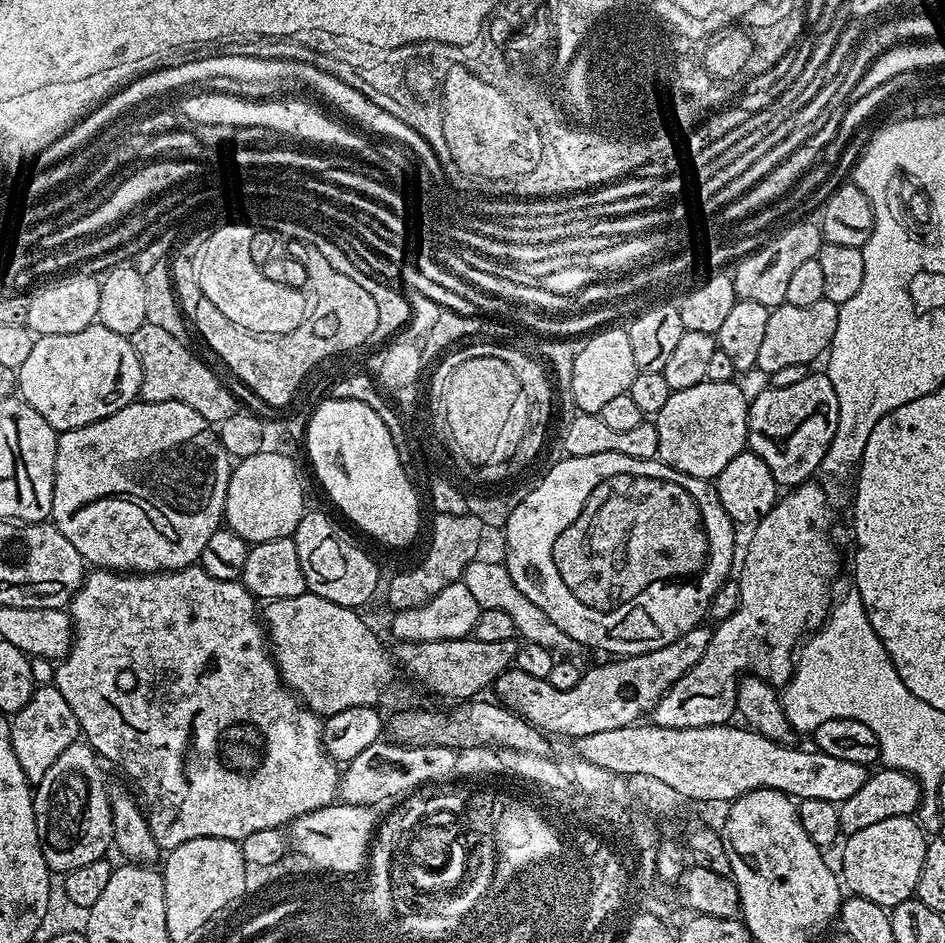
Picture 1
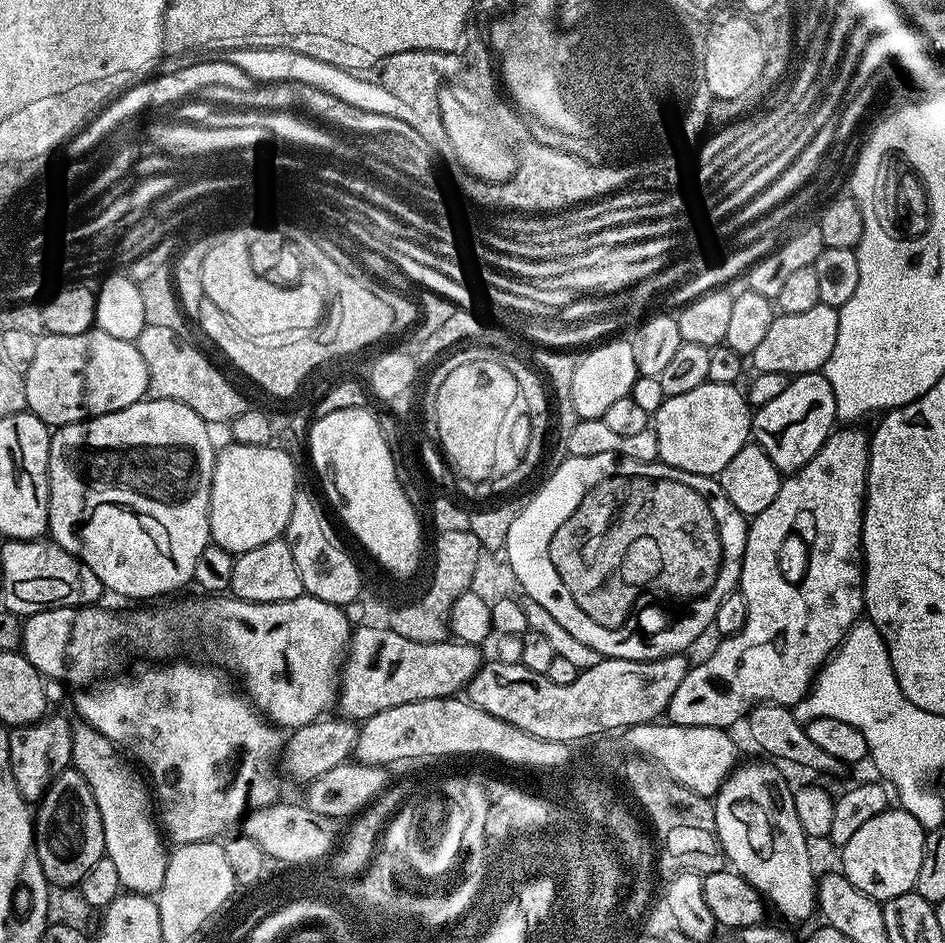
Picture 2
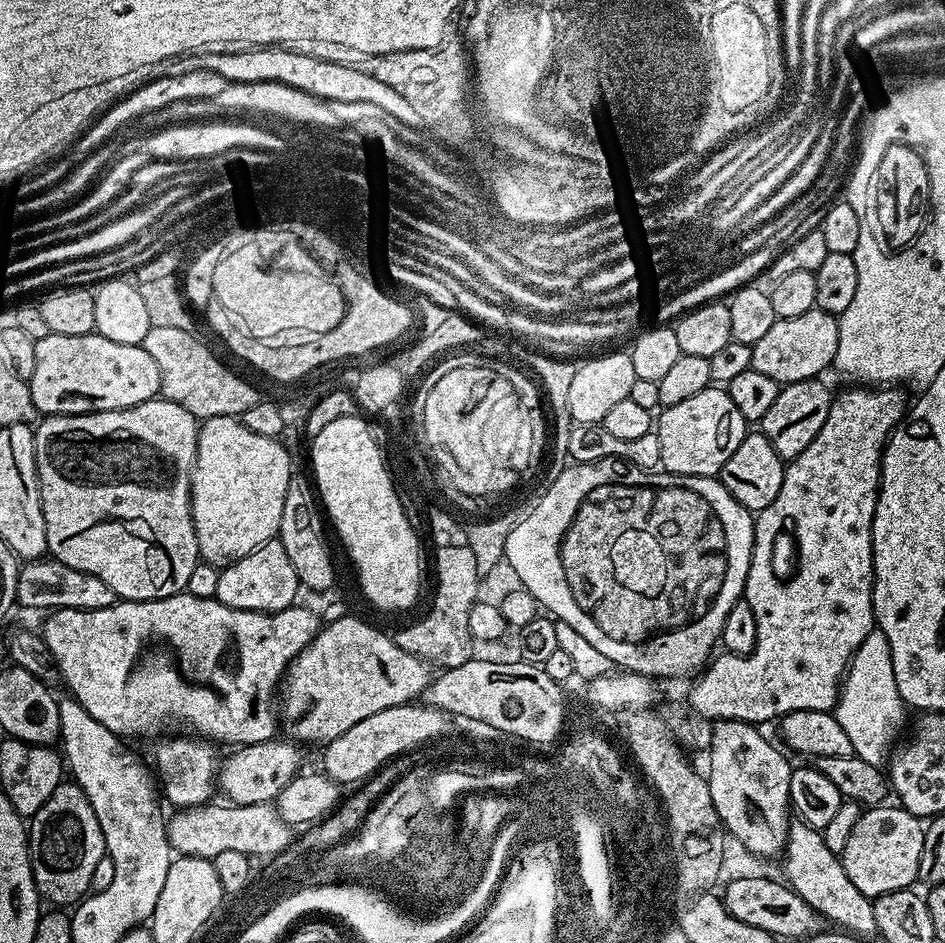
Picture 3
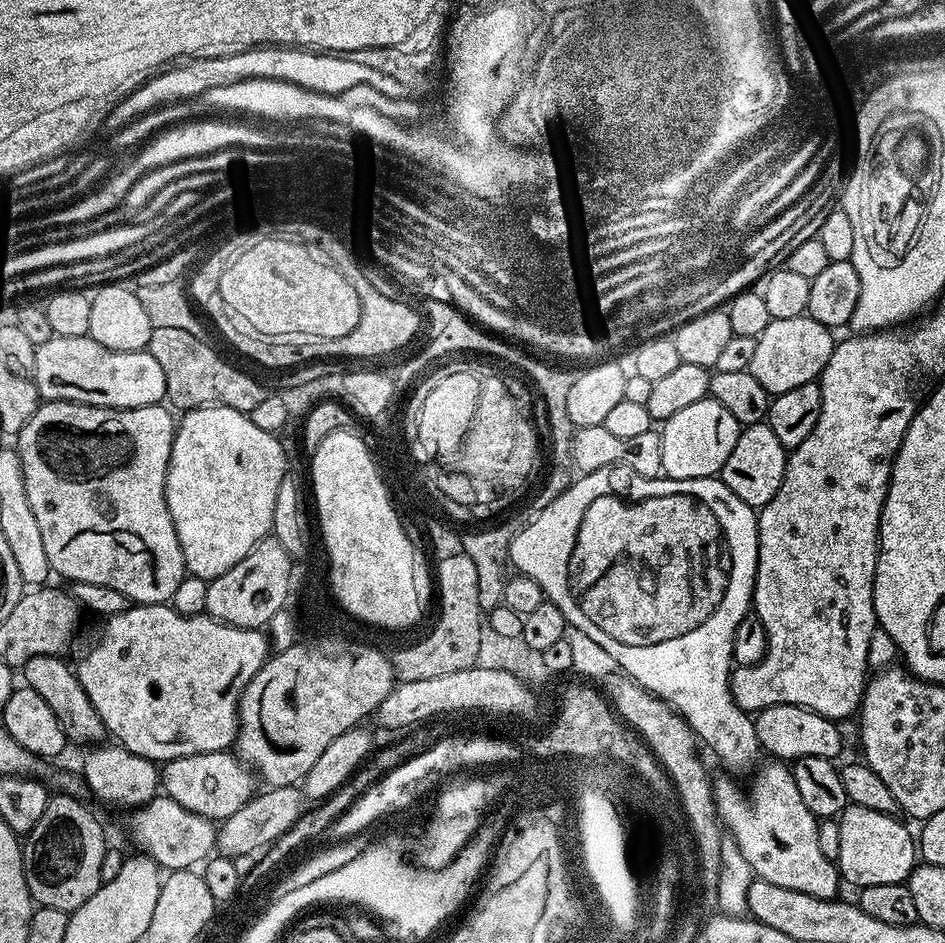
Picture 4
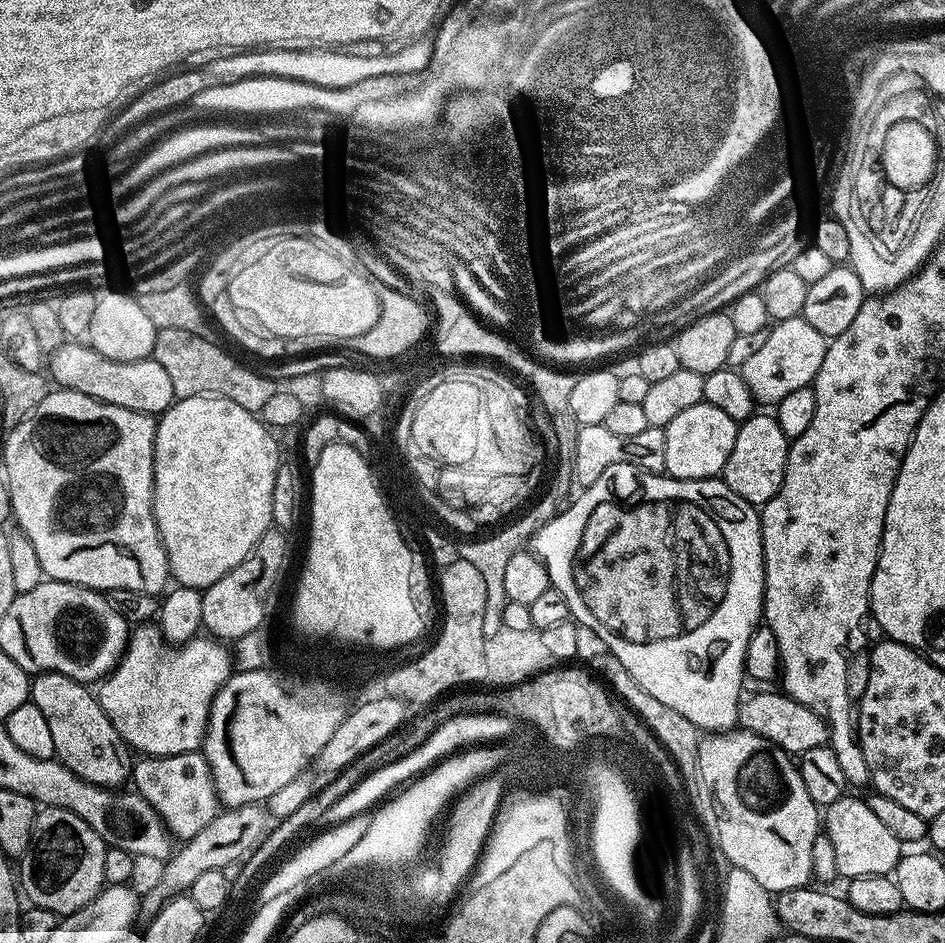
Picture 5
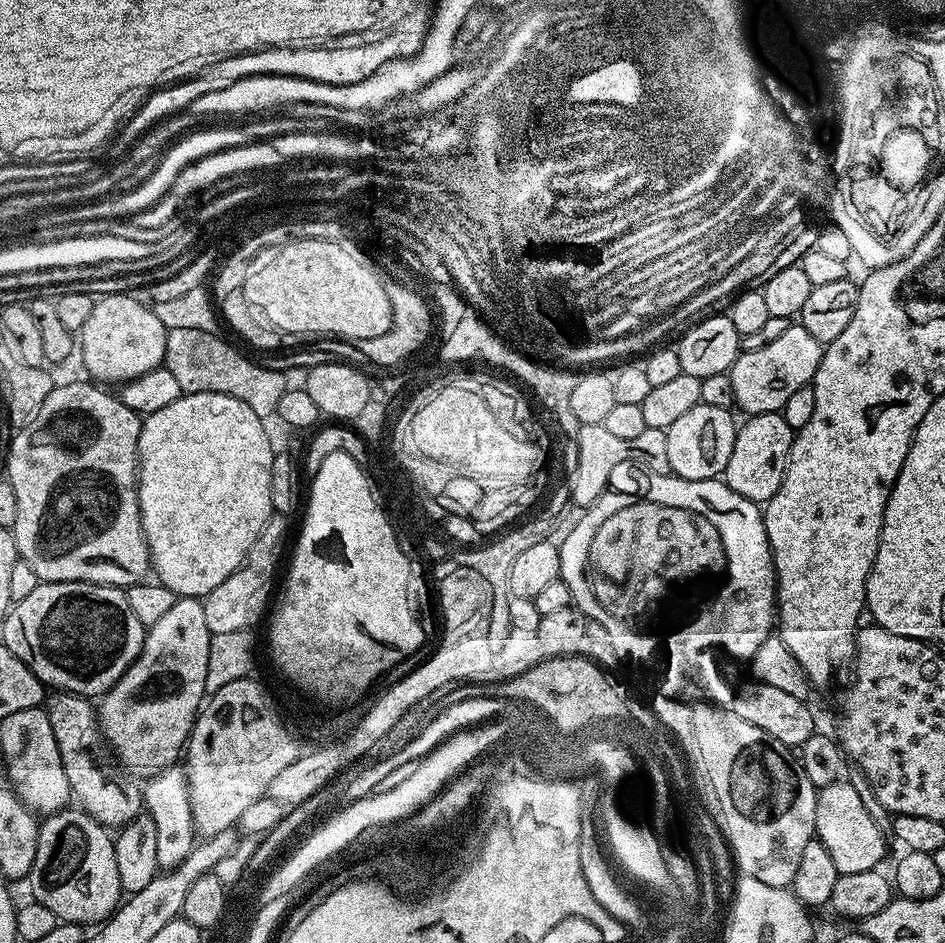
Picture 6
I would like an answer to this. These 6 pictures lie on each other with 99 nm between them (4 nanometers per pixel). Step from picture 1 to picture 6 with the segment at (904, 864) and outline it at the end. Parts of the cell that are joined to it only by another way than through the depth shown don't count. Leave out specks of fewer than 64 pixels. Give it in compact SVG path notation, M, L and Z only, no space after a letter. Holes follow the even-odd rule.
M842 778L830 786L819 789L816 793L816 835L815 839L830 850L830 859L838 866L840 874L862 874L862 870L879 869L884 860L884 836L880 833L881 825L870 814L866 814L866 806L862 806L862 798L858 798L858 790Z

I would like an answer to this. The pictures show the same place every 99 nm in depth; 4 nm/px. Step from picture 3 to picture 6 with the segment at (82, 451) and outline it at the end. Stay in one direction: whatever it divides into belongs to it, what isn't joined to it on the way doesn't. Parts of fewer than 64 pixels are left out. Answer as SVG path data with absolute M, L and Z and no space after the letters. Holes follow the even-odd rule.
M72 380L69 384L57 383L55 388L50 390L46 400L33 413L31 420L15 433L16 437L13 438L12 445L8 448L6 478L10 482L10 486L14 486L14 495L18 498L18 518L10 531L12 537L16 540L17 557L34 569L34 574L38 574L40 581L66 582L67 580L77 580L91 584L112 584L116 588L126 590L131 584L140 583L150 572L148 543L142 530L138 494L136 493L136 481L138 479L136 447L138 446L138 434L142 420L137 412L130 410L130 406L121 402L119 395L112 393L111 396L108 393L111 391L105 390L99 383L84 380Z

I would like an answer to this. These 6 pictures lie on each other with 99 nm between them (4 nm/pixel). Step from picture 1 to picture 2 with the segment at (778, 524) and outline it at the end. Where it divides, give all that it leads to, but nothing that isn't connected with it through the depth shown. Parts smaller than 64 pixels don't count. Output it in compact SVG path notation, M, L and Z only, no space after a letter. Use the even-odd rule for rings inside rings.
M844 426L839 430L833 431L832 435L828 437L828 441L822 446L822 450L818 450L818 454L814 454L814 458L810 458L810 462L806 462L806 466L802 466L797 472L785 475L780 482L780 489L778 494L774 498L774 502L770 502L770 506L766 506L766 510L762 510L762 514L751 517L748 525L746 538L746 546L744 547L744 561L740 567L740 579L738 581L738 590L746 598L746 606L748 607L748 617L746 618L746 626L742 626L740 632L735 632L733 636L725 636L719 642L716 652L712 652L708 657L705 658L701 664L693 663L688 669L688 673L682 682L678 685L678 690L675 691L674 696L670 698L669 706L666 711L666 716L669 721L678 726L706 726L707 728L722 728L725 730L731 729L731 724L736 724L745 719L748 713L758 704L783 704L785 706L796 705L803 696L808 695L808 691L812 688L812 681L816 679L816 673L824 667L824 663L828 660L829 656L839 648L840 643L848 637L848 632L856 621L861 619L862 613L864 612L864 497L868 495L868 445L870 443L870 436L867 431L859 432L859 427L856 426Z

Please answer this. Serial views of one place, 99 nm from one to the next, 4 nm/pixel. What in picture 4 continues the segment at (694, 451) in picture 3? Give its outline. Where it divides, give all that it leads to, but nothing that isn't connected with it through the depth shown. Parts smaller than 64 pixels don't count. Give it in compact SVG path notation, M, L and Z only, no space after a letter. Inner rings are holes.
M714 399L686 406L686 410L674 414L674 418L663 421L660 432L663 475L669 480L715 477L722 470L726 458L730 458L730 450L734 450L734 442L738 442L741 427L733 414Z

